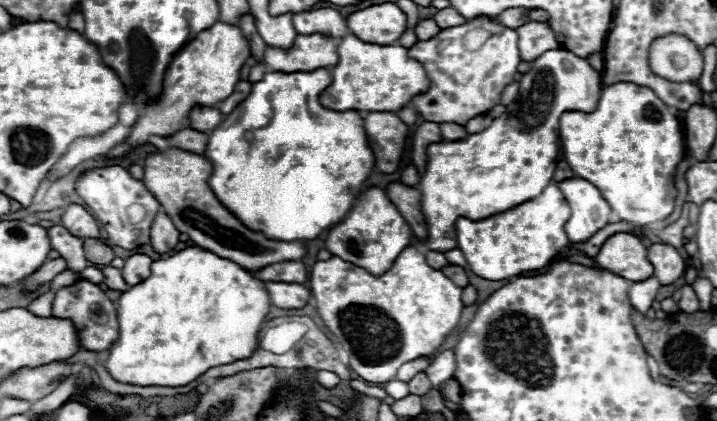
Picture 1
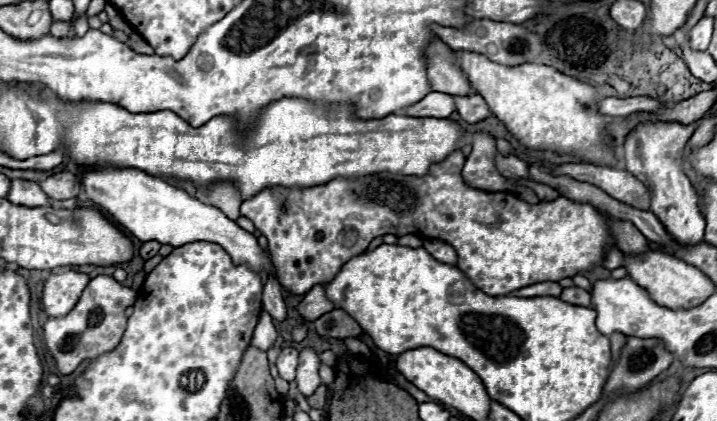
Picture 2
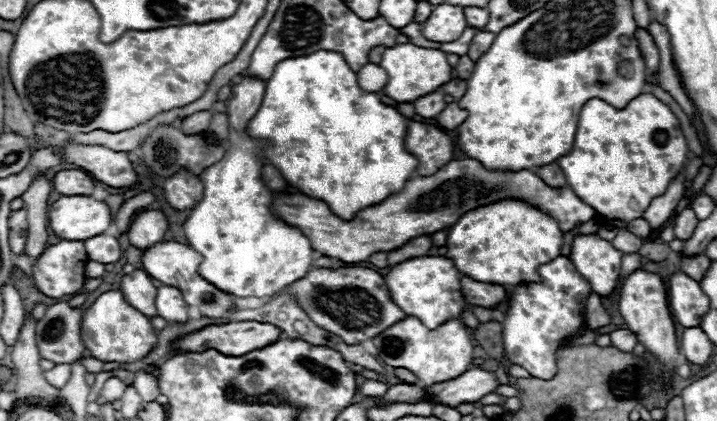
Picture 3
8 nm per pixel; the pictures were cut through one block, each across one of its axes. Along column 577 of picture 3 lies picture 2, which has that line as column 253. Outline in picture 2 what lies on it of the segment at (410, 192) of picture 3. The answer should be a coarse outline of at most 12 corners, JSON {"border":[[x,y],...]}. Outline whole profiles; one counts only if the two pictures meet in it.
{"border":[[424,176],[270,186],[240,214],[280,286],[330,282],[376,236],[450,244],[490,296],[602,262],[610,228],[564,196]]}

